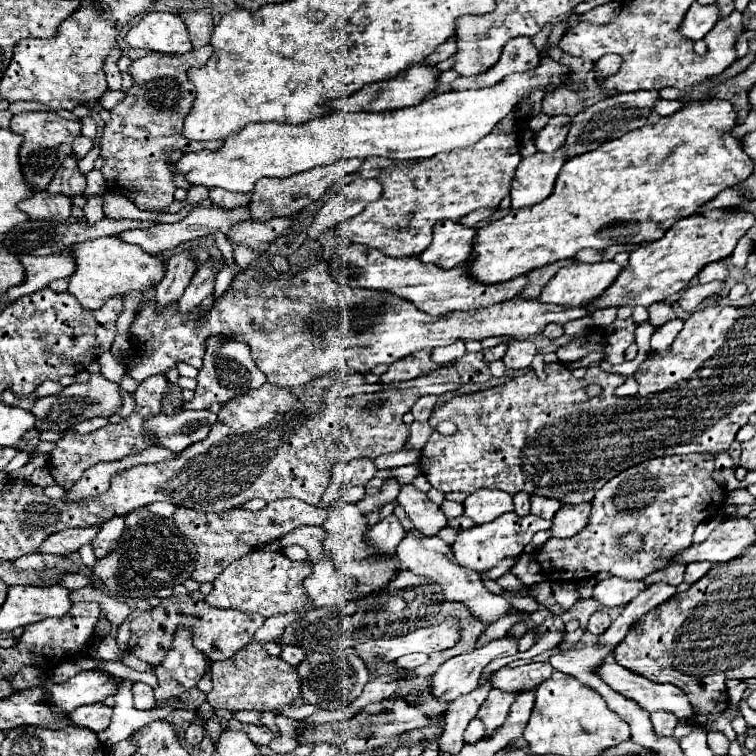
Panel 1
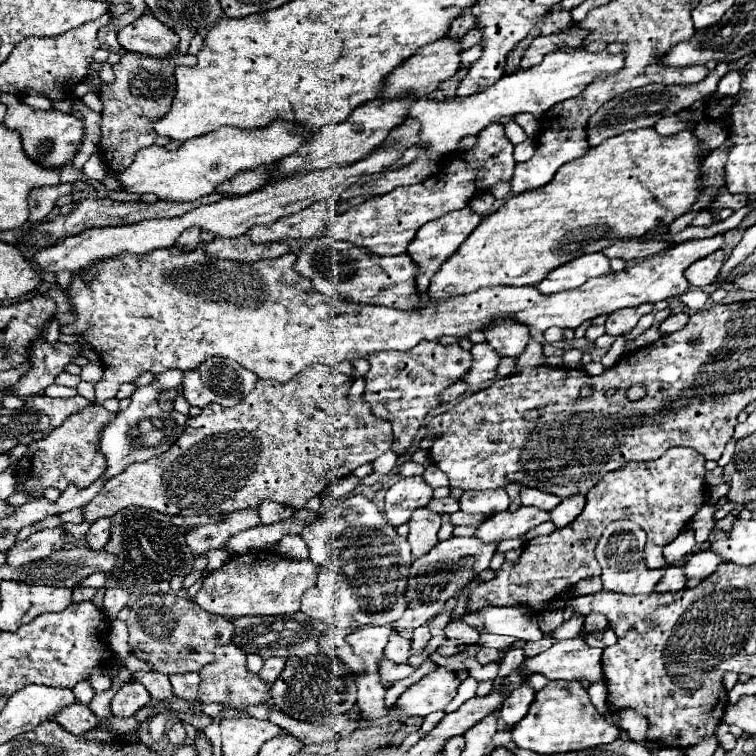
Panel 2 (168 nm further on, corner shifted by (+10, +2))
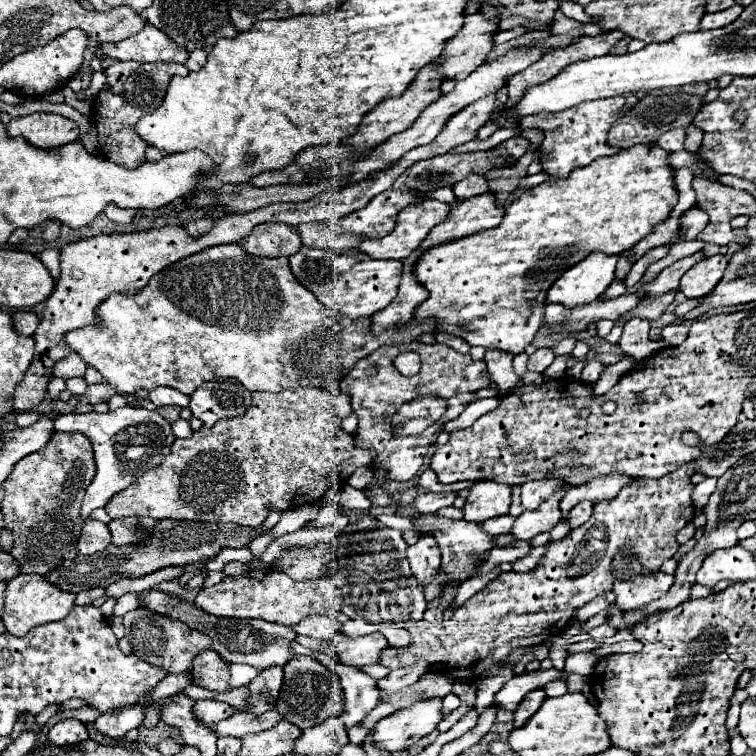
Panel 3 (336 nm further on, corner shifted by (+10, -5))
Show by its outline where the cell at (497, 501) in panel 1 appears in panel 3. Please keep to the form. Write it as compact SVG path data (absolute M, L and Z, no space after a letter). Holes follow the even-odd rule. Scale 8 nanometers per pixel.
M479 482L469 488L467 504L463 508L465 520L485 522L495 516L509 514L511 486L497 482Z

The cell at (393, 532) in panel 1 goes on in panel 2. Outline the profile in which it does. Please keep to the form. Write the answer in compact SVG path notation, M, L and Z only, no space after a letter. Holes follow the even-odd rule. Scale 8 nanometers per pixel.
M407 477L397 481L385 495L385 511L389 525L399 527L409 521L411 511L425 507L431 501L431 487L421 477Z

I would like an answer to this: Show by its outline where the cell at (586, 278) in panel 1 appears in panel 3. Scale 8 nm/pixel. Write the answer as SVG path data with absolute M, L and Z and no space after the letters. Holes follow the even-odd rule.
M593 252L567 272L551 286L547 302L575 308L597 300L613 282L617 256L605 252Z

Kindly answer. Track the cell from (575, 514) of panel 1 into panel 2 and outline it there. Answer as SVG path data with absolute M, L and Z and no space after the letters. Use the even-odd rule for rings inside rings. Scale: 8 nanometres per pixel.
M569 497L569 499L563 499L561 505L557 505L557 509L553 509L549 515L551 515L551 521L555 523L555 527L567 527L585 507L585 497Z

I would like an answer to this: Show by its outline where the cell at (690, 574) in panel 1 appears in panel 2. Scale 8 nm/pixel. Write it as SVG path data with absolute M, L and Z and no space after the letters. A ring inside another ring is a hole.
M701 551L701 553L695 553L691 555L691 559L685 563L683 571L687 577L693 577L693 579L705 579L707 575L711 575L717 565L721 563L721 557L717 557L715 553L711 551Z

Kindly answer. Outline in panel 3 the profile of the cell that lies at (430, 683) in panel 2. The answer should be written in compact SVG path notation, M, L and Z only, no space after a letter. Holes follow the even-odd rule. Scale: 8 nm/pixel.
M431 698L417 702L405 710L395 712L389 718L383 718L375 724L373 744L381 746L387 752L407 750L417 744L419 738L427 736L443 720L441 698Z

